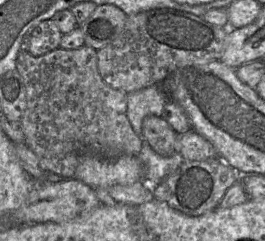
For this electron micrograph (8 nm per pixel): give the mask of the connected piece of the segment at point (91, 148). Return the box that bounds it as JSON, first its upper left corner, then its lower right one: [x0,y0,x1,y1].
[16,45,142,178]

